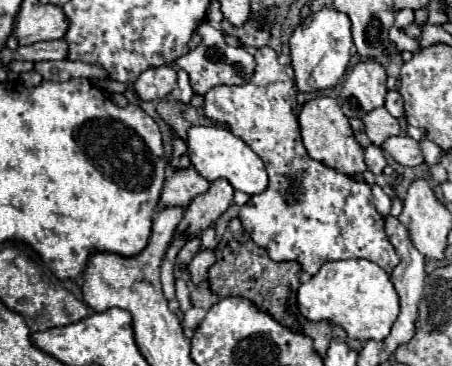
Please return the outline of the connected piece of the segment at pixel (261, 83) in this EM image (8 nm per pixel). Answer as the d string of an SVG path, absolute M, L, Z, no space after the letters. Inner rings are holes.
M270 47L258 49L256 55L254 55L254 59L256 59L256 69L254 69L254 75L252 75L250 83L240 85L240 87L232 87L232 85L218 85L218 87L214 87L214 89L210 89L210 91L204 95L204 107L202 107L202 109L204 109L204 115L206 115L210 121L228 125L230 131L232 131L236 137L240 137L240 139L264 161L264 165L266 165L266 171L268 171L268 177L270 177L268 189L266 189L264 193L260 193L260 195L250 197L250 201L240 207L240 221L242 221L244 229L250 233L250 237L254 239L254 243L256 243L258 247L264 247L264 249L268 251L268 255L270 255L272 261L298 261L298 263L302 265L302 269L304 269L306 273L310 273L310 275L316 275L318 269L320 269L324 263L336 261L336 259L368 259L368 261L378 263L384 271L390 273L390 271L400 263L400 259L398 259L398 255L396 255L392 243L388 241L388 237L386 237L386 233L384 233L384 217L376 211L376 207L374 207L374 203L372 203L370 185L368 185L368 183L362 183L362 181L352 181L352 179L348 179L346 175L342 175L342 173L338 173L338 171L334 171L334 169L330 169L330 167L326 167L326 165L322 165L322 163L318 163L318 161L314 161L314 159L308 155L308 151L306 151L306 147L304 147L304 143L302 143L300 125L298 125L298 115L294 113L294 109L296 109L296 83L294 83L294 71L292 71L292 67L290 67L290 65L280 65L276 51L272 51Z

